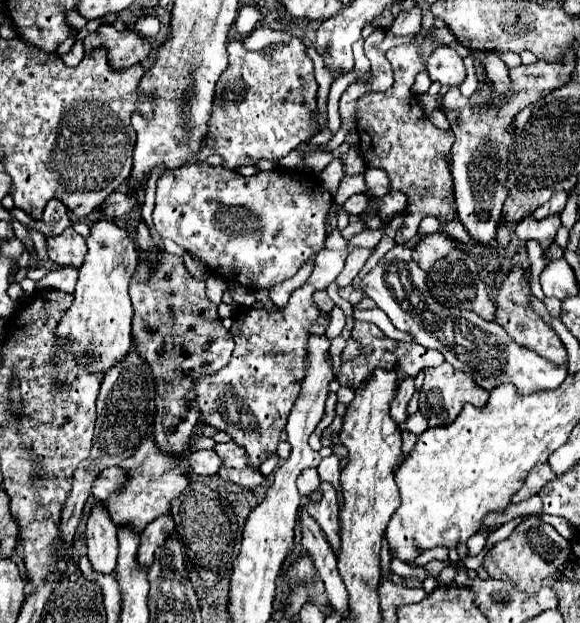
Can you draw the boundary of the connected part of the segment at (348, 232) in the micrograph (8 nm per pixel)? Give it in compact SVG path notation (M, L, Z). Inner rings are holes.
M348 214L349 217L349 224L347 227L345 227L343 230L341 230L341 235L346 239L346 241L349 241L355 234L360 233L363 231L363 223L359 219L358 216Z

